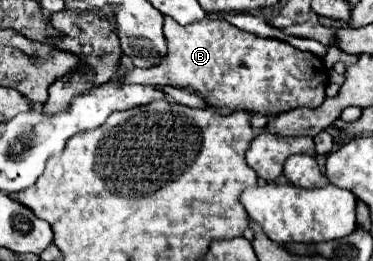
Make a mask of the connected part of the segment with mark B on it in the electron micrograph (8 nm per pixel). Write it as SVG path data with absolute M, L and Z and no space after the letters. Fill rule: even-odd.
M165 17L163 33L167 35L167 59L153 69L131 69L123 77L119 77L117 85L173 85L173 87L191 87L201 97L205 97L207 105L219 109L219 113L233 111L253 111L253 113L283 113L297 107L319 107L325 99L327 87L327 69L323 61L311 53L299 51L289 43L277 39L259 39L255 35L247 35L239 31L235 25L225 19L203 19L189 25L179 25L175 19Z

